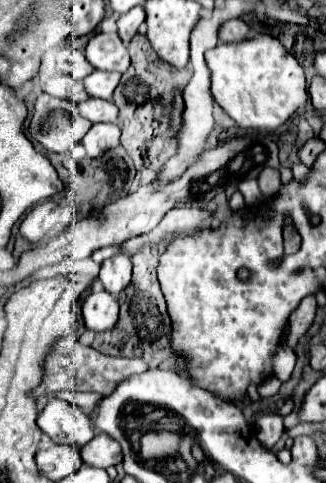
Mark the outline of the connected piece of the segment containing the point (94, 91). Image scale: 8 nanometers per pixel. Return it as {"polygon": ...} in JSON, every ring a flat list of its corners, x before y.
{"polygon":[[94,70,90,76,84,78,84,88,92,98,112,100,112,92,118,86,120,72,102,72]]}

